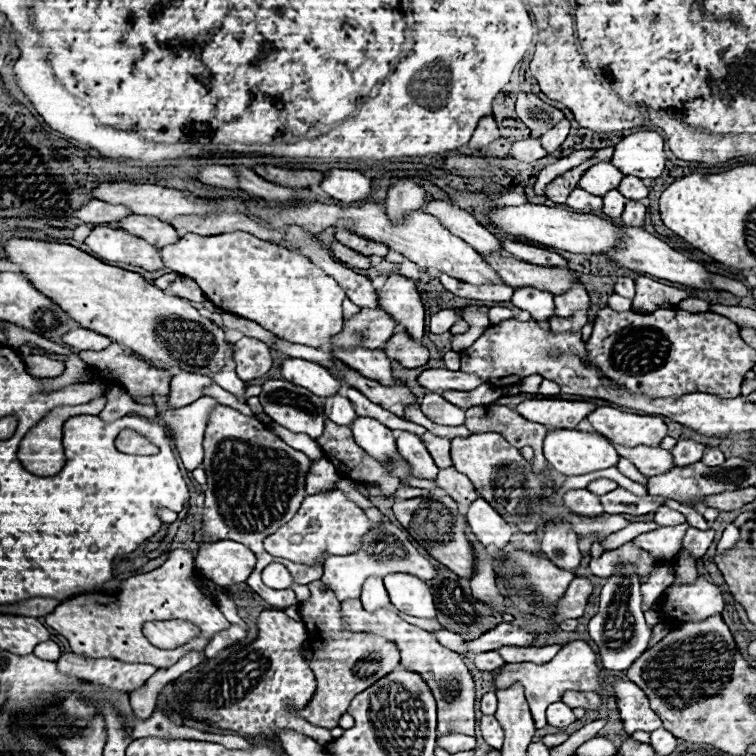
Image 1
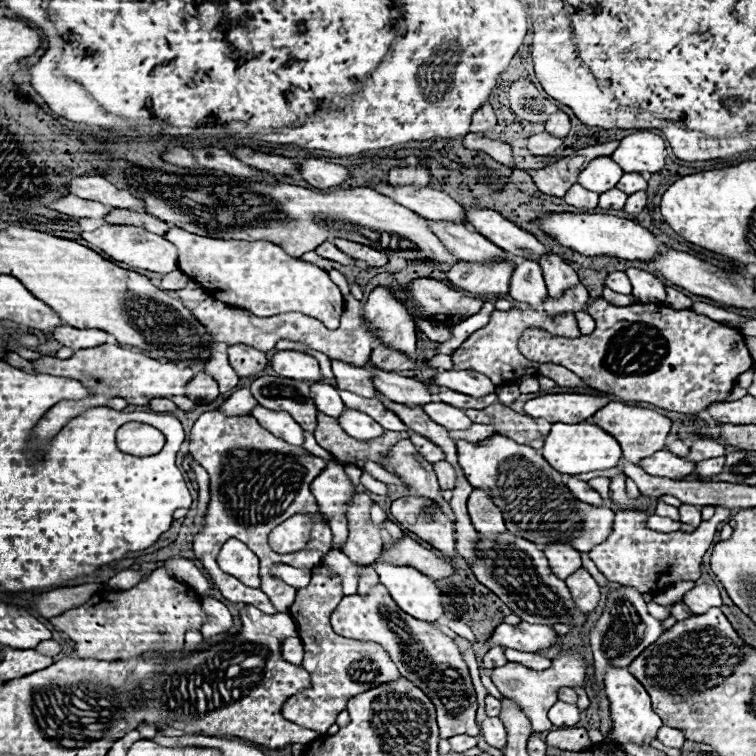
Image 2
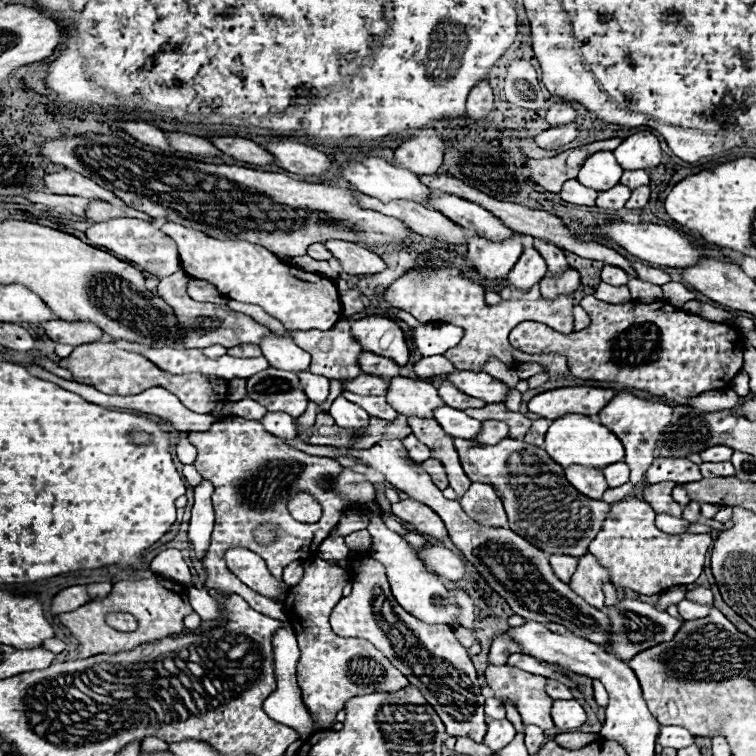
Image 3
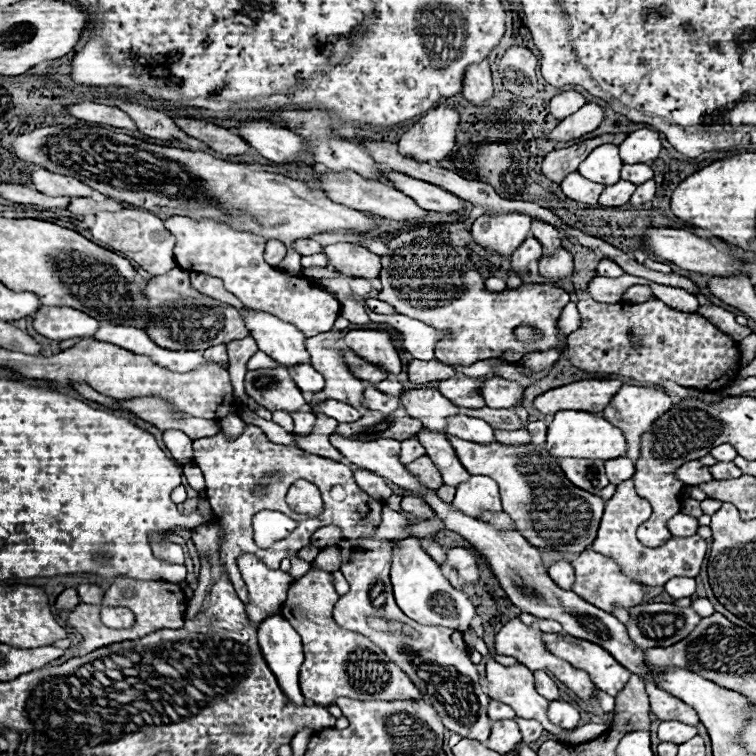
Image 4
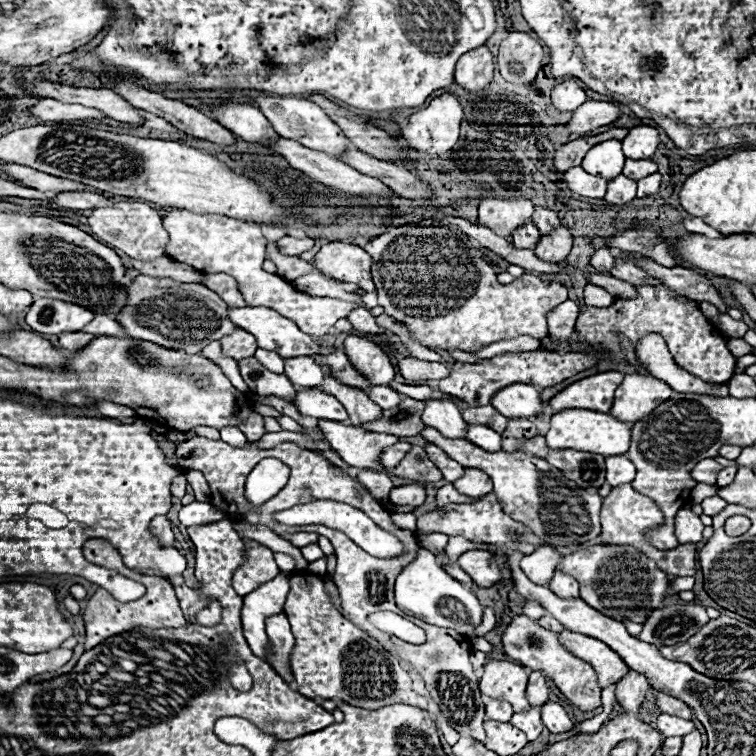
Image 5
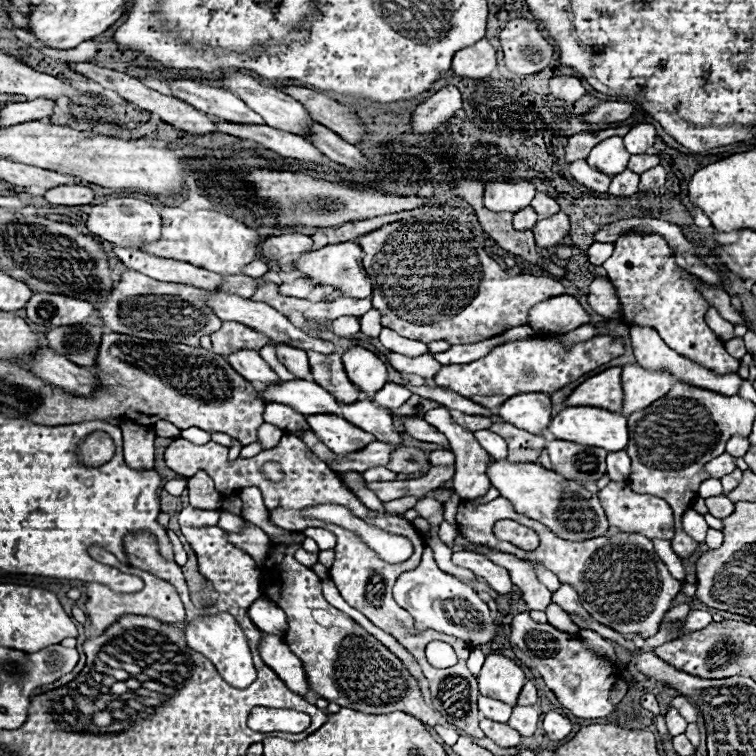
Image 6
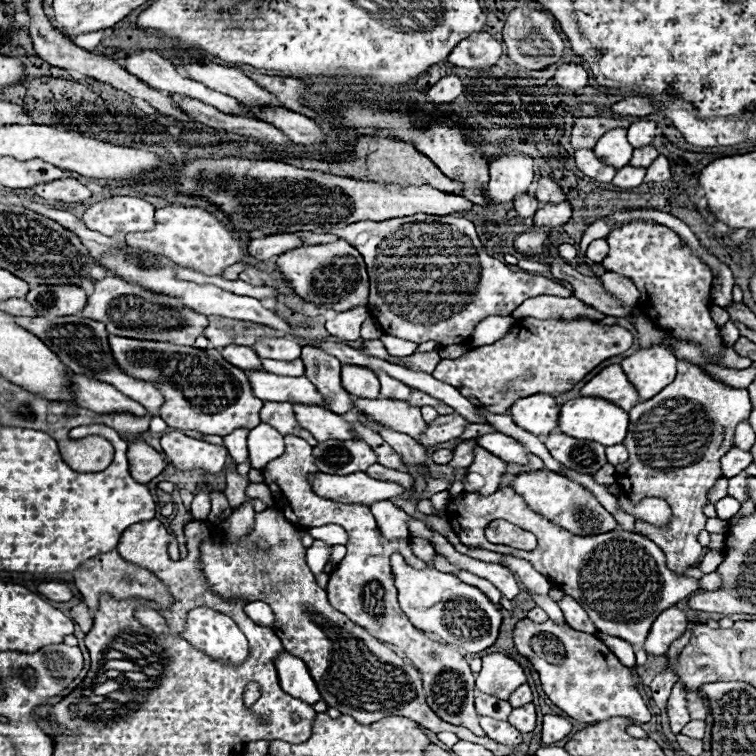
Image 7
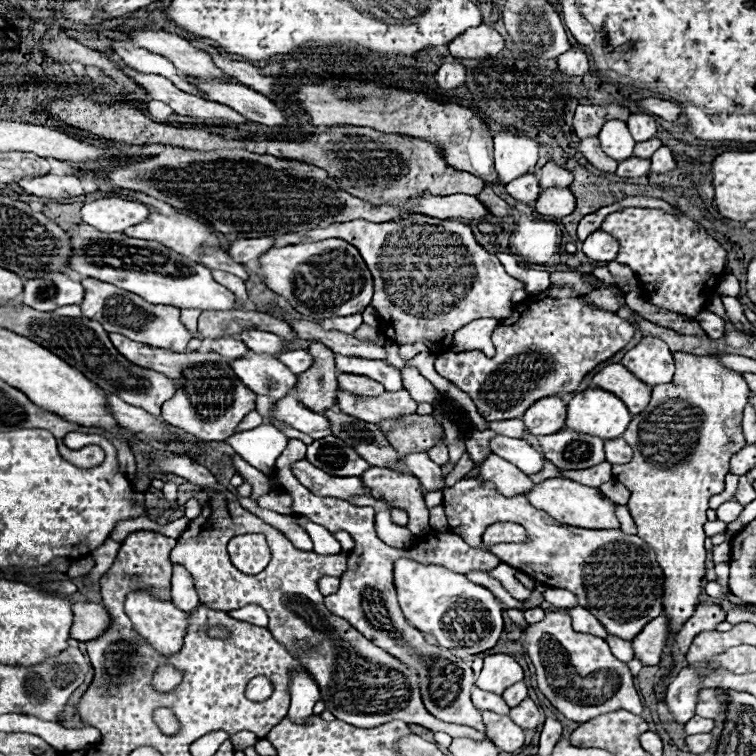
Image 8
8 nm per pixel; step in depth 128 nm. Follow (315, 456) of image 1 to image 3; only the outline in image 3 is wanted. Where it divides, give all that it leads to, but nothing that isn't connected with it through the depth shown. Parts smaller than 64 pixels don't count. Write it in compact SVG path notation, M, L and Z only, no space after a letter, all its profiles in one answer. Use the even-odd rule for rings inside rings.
M268 412L260 422L270 434L274 434L278 438L296 438L298 436L294 432L294 424L292 424L294 418L288 416L286 412Z

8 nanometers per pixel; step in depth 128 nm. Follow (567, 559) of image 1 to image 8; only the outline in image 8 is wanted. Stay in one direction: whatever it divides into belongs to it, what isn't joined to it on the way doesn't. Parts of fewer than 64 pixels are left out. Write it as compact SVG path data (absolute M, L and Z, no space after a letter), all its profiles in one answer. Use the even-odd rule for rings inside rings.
M574 606L574 608L570 608L568 612L570 612L570 616L572 616L574 630L578 630L578 632L590 632L590 634L594 634L594 636L598 636L598 638L606 638L606 636L608 636L606 628L604 628L604 626L598 622L598 618L596 618L594 614L590 614L586 608Z

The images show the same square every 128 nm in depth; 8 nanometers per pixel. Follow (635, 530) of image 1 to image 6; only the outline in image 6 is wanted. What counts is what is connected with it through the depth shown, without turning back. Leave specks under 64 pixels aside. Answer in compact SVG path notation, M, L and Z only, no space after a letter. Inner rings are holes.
M688 510L684 514L684 530L688 536L692 536L696 542L704 542L706 532L708 532L708 524L704 522L704 516L698 514L696 510Z

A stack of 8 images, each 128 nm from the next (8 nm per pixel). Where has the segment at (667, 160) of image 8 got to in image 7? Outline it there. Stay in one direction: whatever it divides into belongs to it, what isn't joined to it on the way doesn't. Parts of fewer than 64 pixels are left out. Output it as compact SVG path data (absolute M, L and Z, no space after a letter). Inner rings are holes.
M658 156L650 166L648 166L648 172L646 172L646 182L664 182L664 180L670 180L672 172L670 172L670 164L668 164L668 158L666 156Z

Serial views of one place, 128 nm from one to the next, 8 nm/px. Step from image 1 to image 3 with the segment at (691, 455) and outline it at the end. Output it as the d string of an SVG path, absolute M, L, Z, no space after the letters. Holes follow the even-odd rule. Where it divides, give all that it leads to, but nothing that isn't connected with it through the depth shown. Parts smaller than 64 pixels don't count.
M712 446L712 448L706 448L704 452L700 452L702 460L704 462L714 462L714 460L730 460L734 454L732 448L728 446Z

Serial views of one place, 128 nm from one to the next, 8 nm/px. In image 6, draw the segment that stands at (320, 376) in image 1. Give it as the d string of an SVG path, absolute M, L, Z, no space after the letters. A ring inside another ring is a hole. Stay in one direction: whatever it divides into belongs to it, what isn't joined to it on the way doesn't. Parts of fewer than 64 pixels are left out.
M208 290L208 298L206 304L214 310L214 314L220 320L230 320L230 322L240 322L244 326L250 326L262 334L266 334L272 342L282 342L282 344L290 344L294 348L302 348L302 350L314 350L320 354L332 354L336 352L328 342L320 340L320 338L312 338L308 334L304 334L302 330L298 330L286 316L282 316L280 312L276 312L272 306L264 304L264 302L256 302L252 298L242 298L238 294L228 294L228 292L218 292L218 290Z

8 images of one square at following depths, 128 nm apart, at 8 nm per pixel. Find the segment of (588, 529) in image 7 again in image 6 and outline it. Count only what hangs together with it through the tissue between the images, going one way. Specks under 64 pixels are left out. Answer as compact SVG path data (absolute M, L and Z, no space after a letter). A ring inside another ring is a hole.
M498 460L488 466L488 476L492 480L492 486L500 490L500 496L510 498L516 512L522 512L524 516L546 524L564 540L582 542L598 538L604 536L610 528L600 500L594 492L588 492L580 484L566 480L540 464L510 464L508 460Z

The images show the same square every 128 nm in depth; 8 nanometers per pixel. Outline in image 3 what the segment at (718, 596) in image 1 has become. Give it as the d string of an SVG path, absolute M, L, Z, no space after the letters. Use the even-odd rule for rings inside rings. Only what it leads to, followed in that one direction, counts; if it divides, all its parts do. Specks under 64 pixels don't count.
M694 588L694 590L688 590L686 598L688 600L694 600L694 602L700 602L700 604L712 604L712 600L714 600L710 588Z

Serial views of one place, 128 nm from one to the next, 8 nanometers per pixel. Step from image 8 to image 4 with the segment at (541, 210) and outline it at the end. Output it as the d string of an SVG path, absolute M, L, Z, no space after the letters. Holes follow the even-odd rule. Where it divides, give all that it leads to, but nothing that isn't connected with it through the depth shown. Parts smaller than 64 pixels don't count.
M562 246L550 254L550 256L542 256L538 260L538 268L540 268L540 274L544 278L550 278L550 280L560 280L560 278L566 278L572 274L572 254L568 250L564 250Z

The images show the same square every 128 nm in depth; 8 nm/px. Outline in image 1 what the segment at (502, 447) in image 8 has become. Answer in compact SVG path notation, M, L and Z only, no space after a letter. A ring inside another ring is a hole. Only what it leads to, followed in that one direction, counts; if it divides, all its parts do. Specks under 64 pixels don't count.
M426 394L422 398L420 410L424 416L428 416L432 422L442 424L442 426L462 426L464 424L464 410L446 402L440 394Z

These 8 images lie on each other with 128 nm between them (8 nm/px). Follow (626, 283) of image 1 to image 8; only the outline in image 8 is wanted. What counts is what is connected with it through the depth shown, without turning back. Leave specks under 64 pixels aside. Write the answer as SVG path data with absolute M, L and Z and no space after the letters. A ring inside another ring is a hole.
M596 230L592 232L584 242L582 242L582 250L588 258L598 260L598 262L610 262L616 258L618 254L618 240L604 232L604 230Z

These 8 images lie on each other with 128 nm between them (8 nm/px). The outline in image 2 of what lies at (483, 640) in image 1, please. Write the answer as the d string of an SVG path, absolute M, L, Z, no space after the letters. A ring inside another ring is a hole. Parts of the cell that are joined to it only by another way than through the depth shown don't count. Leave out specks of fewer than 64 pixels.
M502 622L488 640L490 646L502 644L504 648L514 648L520 652L548 650L556 642L558 642L558 636L550 626L528 624L528 622L520 622L518 626L510 626Z

